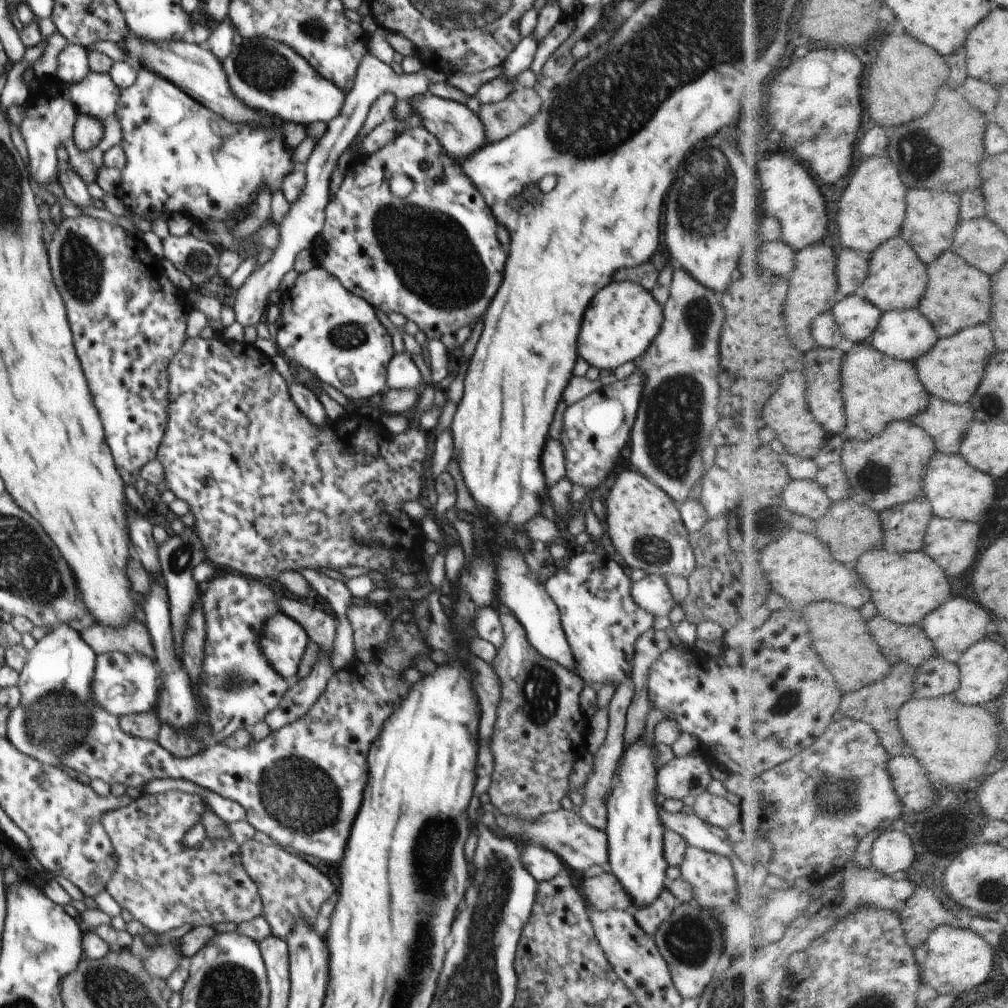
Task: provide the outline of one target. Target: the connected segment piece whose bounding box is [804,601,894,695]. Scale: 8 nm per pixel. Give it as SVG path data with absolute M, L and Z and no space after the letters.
M820 601L806 606L804 611L813 628L815 646L825 660L827 667L835 674L845 695L867 689L891 676L894 666L883 651L883 646L871 631L869 621L864 620L860 609L844 603Z

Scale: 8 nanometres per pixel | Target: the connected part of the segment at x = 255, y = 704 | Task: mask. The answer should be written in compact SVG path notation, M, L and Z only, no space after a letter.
M219 571L202 587L199 598L206 626L206 662L200 692L208 700L211 742L222 743L239 729L251 731L272 712L293 683L286 681L262 654L258 638L268 618L280 612L280 597L267 584L234 571Z

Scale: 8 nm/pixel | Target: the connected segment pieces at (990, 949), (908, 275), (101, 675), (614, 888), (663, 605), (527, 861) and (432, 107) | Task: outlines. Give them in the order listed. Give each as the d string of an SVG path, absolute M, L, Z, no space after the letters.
M942 925L934 931L927 944L929 951L924 963L926 965L924 980L938 994L955 994L960 998L990 980L997 952L995 946L974 929Z
M899 235L897 238L884 242L884 245L872 254L870 277L864 282L861 292L877 306L882 307L884 313L900 308L919 308L924 296L928 293L930 283L928 266L922 262L922 258L910 246L908 240Z
M106 652L106 654L98 654L95 661L94 680L92 680L92 700L102 706L104 710L108 710L110 714L119 718L130 714L145 714L153 712L157 706L154 700L156 687L158 683L158 675L154 674L154 662L146 656L140 654L124 654L124 652Z
M611 871L594 876L594 878L585 878L582 892L596 910L614 908L615 910L633 911L634 909L630 894L624 890L620 880Z
M647 575L638 582L632 582L630 594L636 606L644 608L654 617L668 616L677 604L670 594L666 580L661 575Z
M523 847L522 864L534 876L536 883L553 880L565 867L561 860L546 848Z
M431 93L410 98L410 104L414 108L412 115L416 114L422 119L422 127L436 136L436 140L444 148L444 152L455 161L466 160L468 156L472 156L476 150L480 150L486 144L484 124L478 118L478 114L470 110L466 104L438 98Z

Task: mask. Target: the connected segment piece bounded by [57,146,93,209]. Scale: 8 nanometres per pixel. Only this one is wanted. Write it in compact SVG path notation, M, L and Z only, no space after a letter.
M60 146L57 151L58 181L64 189L66 198L80 209L82 209L82 207L92 206L92 196L88 193L87 185L84 184L82 178L72 170L68 158L69 156L64 146Z

